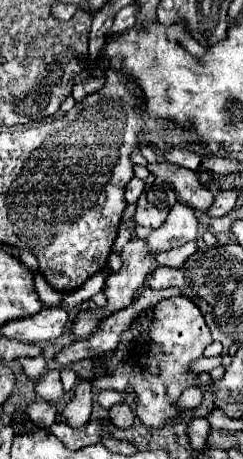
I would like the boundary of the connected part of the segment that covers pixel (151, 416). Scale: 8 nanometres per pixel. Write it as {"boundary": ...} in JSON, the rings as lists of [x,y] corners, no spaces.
{"boundary":[[[183,295],[163,299],[155,305],[155,317],[149,325],[149,341],[139,345],[139,355],[131,353],[125,361],[117,365],[117,369],[99,379],[91,379],[97,391],[113,389],[125,393],[125,387],[131,385],[135,391],[135,413],[149,427],[163,427],[177,419],[185,409],[177,407],[175,401],[187,387],[195,387],[199,375],[189,369],[189,365],[203,357],[205,347],[213,341],[211,331],[205,325],[205,319],[199,307],[191,299],[183,299]]]}

